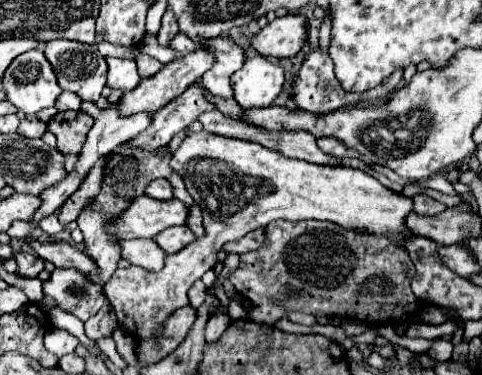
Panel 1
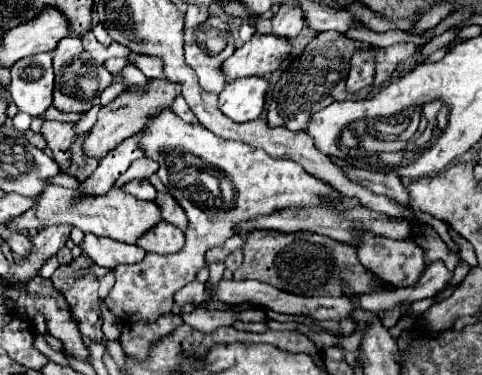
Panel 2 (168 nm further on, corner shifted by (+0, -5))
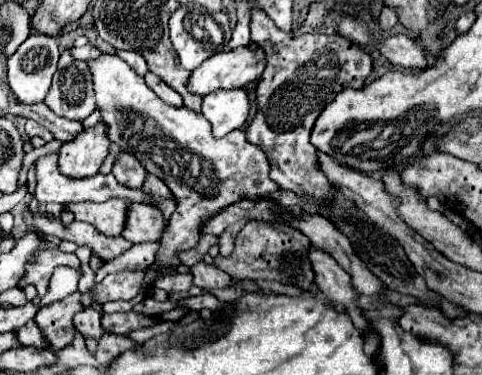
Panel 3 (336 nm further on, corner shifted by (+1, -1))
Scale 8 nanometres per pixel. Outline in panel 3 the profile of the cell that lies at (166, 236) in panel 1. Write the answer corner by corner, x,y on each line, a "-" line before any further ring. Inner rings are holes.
131,203
125,217
123,237
131,243
145,243
145,241
159,241
165,231
163,215
155,205
149,203

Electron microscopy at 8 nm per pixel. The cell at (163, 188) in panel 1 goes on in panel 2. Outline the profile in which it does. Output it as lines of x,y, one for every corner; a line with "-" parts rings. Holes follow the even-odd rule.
134,179
124,185
124,191
138,197
138,199
144,199
144,201
154,201
158,195
156,187
148,179

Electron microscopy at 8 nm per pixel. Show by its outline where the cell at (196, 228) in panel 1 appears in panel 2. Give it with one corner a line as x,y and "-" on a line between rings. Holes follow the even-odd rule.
158,193
156,201
160,203
160,207
164,207
164,219
176,227
180,227
182,231
188,229
188,219
186,219
186,213
184,209
176,203
176,199
172,195
166,195
166,193

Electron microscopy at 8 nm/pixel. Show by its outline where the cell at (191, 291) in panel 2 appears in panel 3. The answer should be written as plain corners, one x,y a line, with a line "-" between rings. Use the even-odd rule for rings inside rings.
165,275
153,283
153,287
163,289
167,293
177,293
177,291
189,291
191,289
191,275

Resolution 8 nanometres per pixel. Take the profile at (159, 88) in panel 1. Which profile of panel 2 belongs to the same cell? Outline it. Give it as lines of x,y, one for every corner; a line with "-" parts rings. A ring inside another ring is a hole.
148,79
146,89
132,87
124,93
120,93
112,103
108,103
100,109
98,121
84,141
84,155
94,157
94,159
104,157
120,141
128,139
130,135
140,133
142,127
148,123
148,119
156,117
160,111
164,111
164,107
170,107
178,95
180,95
180,83
174,83
170,79

